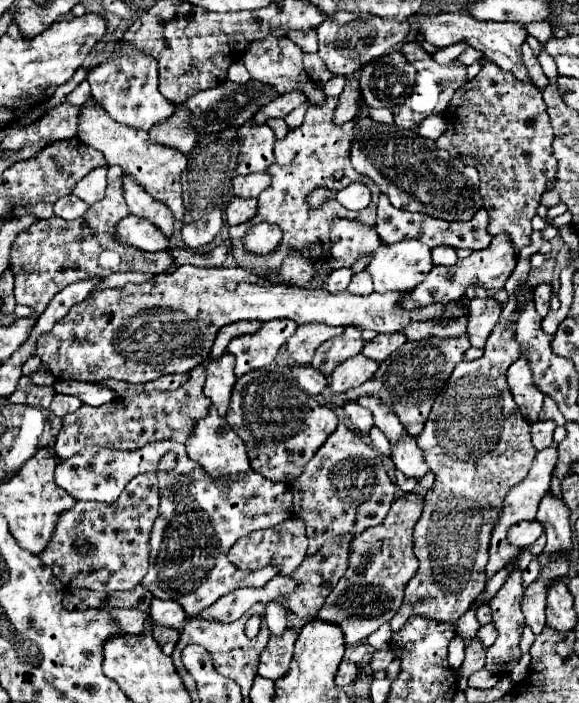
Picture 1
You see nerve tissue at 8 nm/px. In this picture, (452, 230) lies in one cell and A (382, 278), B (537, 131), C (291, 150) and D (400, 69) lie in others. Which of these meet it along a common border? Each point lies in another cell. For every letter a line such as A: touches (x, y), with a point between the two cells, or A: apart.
A: touches (400, 239)
B: touches (488, 221)
C: touches (376, 208)
D: apart

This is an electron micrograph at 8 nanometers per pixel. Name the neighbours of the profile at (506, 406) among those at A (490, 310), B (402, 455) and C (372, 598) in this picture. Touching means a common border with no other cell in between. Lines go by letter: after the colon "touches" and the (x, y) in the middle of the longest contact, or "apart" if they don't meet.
A: touches (489, 334)
B: touches (422, 453)
C: touches (415, 557)

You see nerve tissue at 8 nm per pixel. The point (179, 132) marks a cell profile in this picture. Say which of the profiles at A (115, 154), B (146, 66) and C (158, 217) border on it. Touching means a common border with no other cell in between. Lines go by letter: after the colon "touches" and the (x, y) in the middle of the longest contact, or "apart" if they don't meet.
A: touches (165, 145)
B: touches (163, 120)
C: apart

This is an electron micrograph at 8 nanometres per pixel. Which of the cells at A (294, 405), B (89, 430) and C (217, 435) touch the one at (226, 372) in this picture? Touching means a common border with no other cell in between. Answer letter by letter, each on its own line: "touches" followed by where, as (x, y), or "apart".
A: touches (230, 396)
B: touches (204, 383)
C: touches (217, 410)

